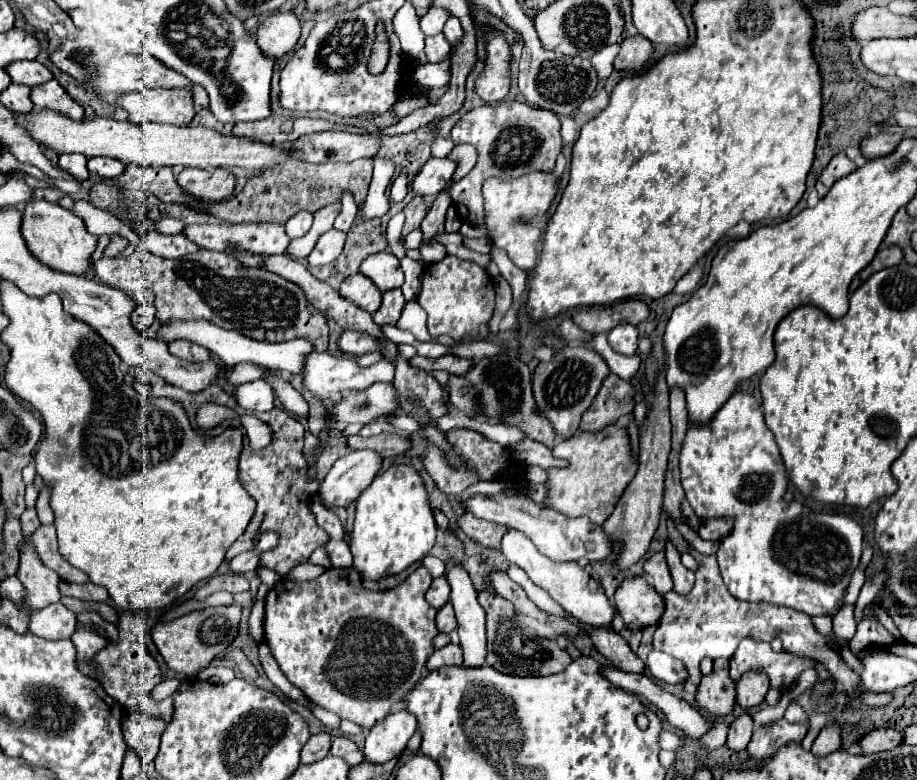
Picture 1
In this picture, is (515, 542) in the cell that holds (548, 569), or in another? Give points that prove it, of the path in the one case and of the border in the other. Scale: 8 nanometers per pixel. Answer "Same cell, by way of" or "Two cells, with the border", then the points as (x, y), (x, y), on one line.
Same cell, by way of (532, 556)

